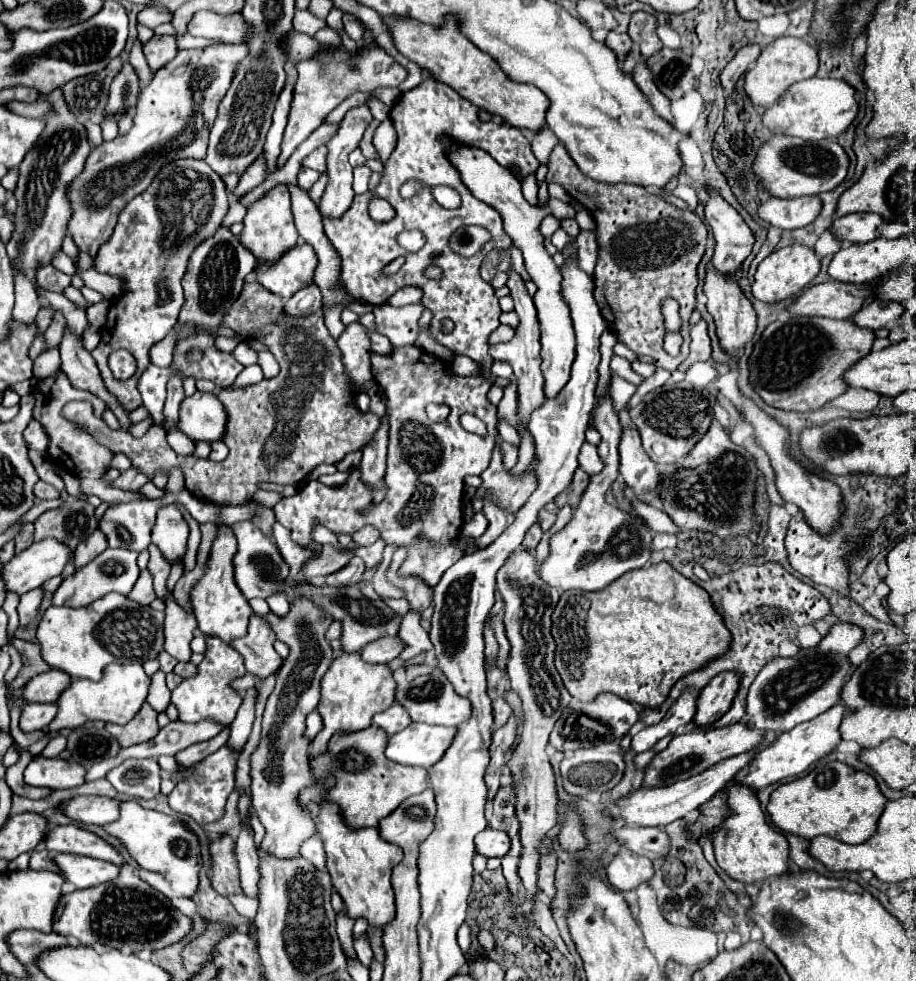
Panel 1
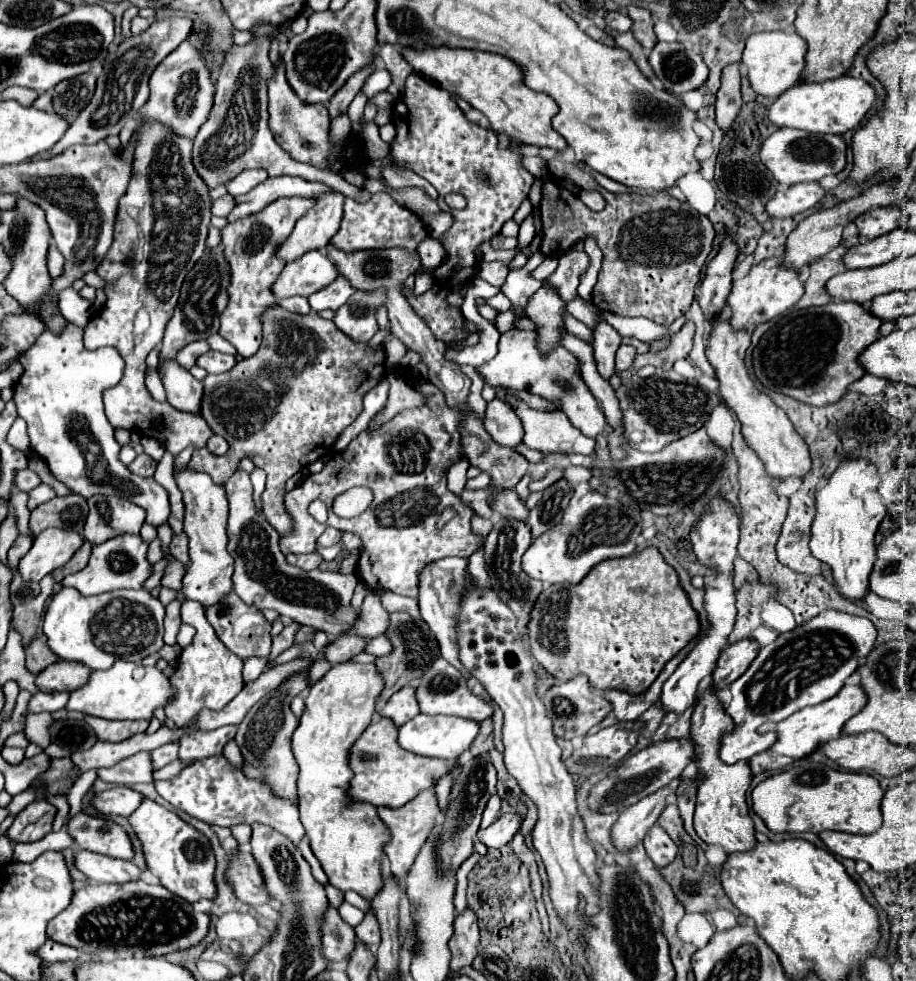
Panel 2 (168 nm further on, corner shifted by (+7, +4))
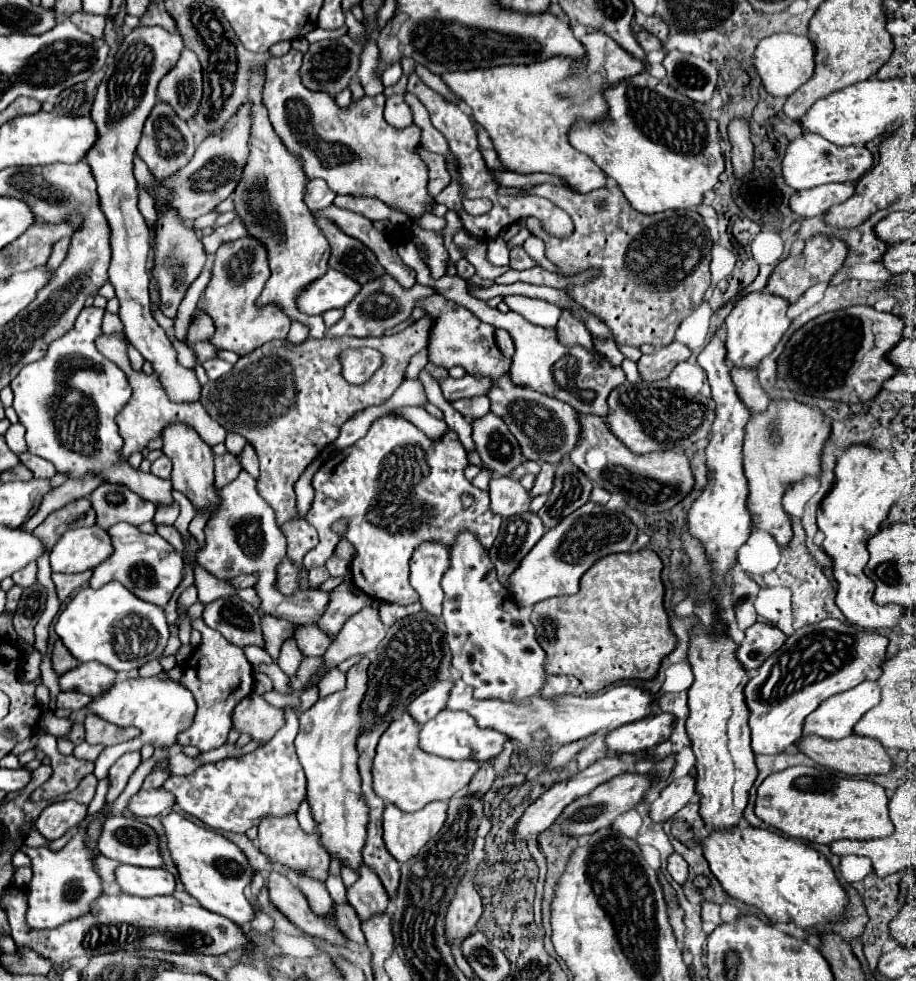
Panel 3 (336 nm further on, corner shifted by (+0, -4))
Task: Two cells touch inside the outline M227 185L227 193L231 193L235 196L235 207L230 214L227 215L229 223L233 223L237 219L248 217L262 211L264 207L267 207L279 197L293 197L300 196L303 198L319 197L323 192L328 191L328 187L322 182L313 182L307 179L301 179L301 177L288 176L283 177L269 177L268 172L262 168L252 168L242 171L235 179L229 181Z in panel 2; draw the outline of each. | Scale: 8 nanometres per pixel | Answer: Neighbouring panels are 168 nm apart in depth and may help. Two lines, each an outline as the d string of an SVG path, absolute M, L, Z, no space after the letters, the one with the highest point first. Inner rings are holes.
M262 168L247 169L226 184L227 193L231 193L232 196L243 195L264 182L267 177L268 172Z
M288 175L274 178L267 177L264 182L249 192L235 196L235 207L227 215L227 220L229 223L233 223L237 219L259 213L279 197L300 196L316 199L325 191L328 191L328 187L322 182L313 182Z

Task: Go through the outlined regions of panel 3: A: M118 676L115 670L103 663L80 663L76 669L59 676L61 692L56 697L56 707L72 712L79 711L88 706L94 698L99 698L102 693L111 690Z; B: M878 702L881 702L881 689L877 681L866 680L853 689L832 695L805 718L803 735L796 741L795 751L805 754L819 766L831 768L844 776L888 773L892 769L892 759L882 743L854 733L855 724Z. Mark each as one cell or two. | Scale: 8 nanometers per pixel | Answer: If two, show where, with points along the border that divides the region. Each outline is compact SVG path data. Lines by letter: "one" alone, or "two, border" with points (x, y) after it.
A: two, border (61, 691), (77, 690), (93, 698)
B: two, border (853, 733), (841, 738), (824, 738), (814, 733), (803, 735)

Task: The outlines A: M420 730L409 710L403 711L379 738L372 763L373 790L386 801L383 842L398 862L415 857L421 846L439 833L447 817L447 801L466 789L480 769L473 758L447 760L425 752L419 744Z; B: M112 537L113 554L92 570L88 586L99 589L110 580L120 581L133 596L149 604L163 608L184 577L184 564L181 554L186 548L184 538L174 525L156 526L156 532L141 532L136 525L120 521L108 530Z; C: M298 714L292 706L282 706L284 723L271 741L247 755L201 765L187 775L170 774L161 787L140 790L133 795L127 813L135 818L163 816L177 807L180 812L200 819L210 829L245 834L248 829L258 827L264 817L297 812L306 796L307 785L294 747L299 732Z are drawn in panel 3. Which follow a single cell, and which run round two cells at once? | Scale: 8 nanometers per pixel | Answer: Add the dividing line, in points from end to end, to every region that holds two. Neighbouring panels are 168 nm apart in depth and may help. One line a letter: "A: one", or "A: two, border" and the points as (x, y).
A: two, border (446, 801), (444, 799), (433, 800), (413, 811), (402, 810), (395, 804), (386, 804)
B: two, border (156, 533), (160, 534), (180, 554)
C: two, border (161, 786), (164, 786), (172, 794), (175, 798), (176, 806)

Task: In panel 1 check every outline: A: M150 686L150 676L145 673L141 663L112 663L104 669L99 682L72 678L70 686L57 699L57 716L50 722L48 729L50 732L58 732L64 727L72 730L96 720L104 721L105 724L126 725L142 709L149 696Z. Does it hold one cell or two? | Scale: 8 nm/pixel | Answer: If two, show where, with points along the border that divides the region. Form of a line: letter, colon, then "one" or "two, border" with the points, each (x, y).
A: one

